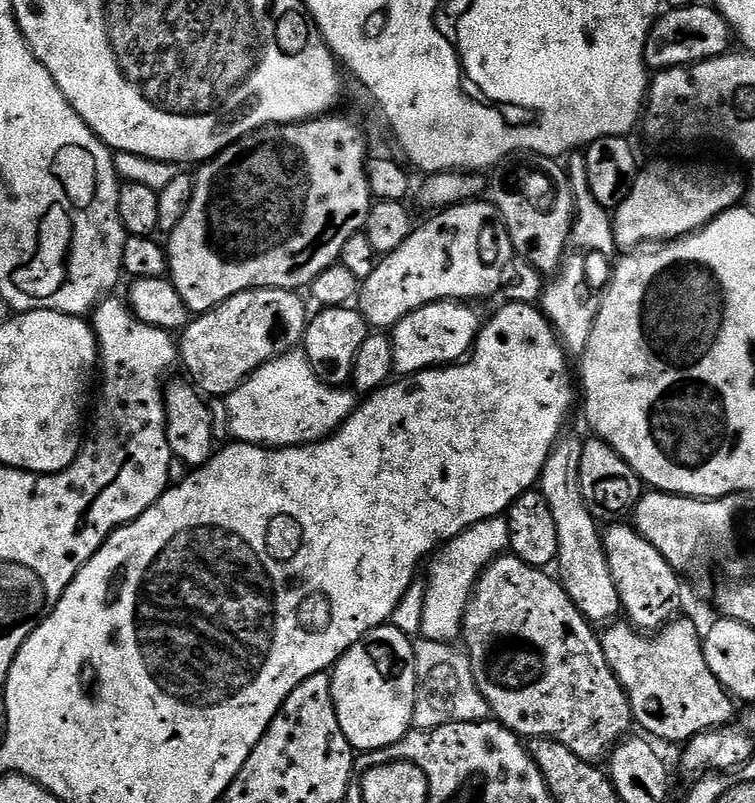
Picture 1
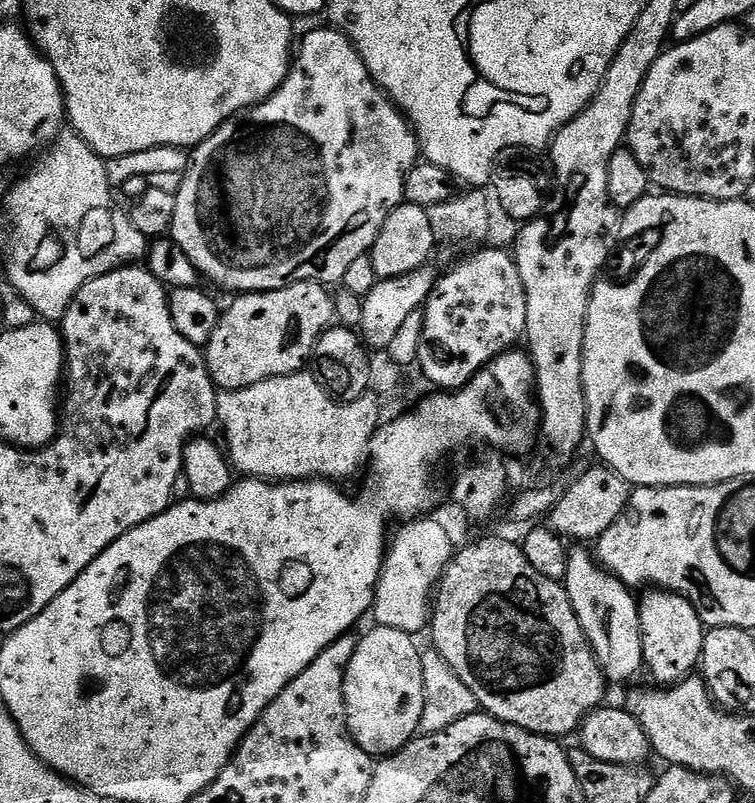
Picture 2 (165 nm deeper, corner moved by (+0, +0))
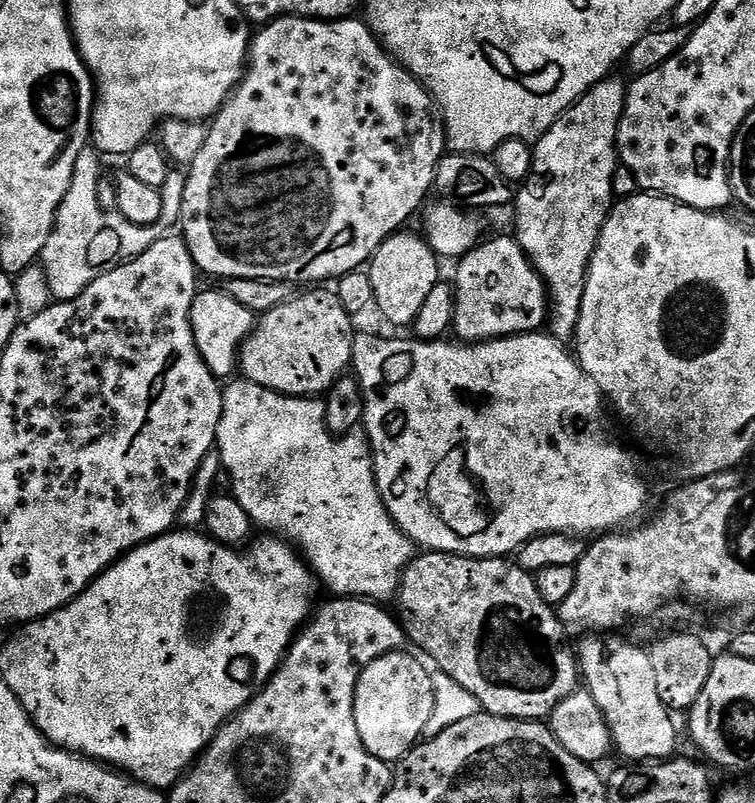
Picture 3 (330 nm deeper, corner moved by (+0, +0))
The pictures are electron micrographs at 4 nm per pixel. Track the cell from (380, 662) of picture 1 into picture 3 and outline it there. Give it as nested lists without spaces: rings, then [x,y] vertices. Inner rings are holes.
[[[404,650],[387,652],[382,658],[370,662],[370,666],[360,673],[352,699],[358,734],[366,750],[389,762],[398,762],[416,747],[434,711],[434,690],[429,669],[424,669],[406,653]]]

